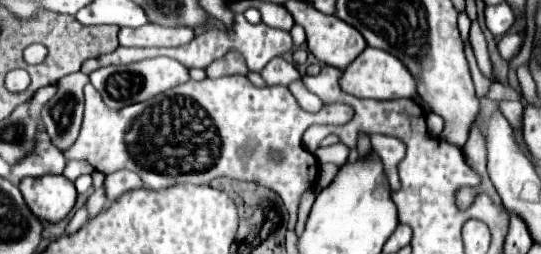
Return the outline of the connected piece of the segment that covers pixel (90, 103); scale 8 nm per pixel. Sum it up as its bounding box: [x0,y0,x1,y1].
[67,75,353,229]

